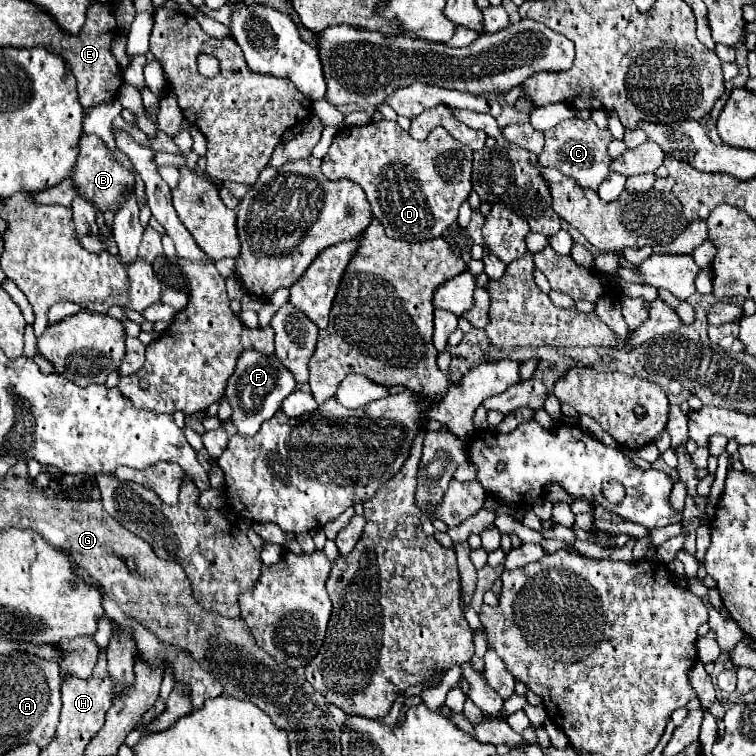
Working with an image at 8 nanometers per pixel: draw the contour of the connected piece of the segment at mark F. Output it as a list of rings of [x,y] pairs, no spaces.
[[[242,353],[238,365],[228,379],[226,399],[232,407],[230,423],[236,427],[238,435],[250,437],[260,431],[260,425],[268,421],[282,405],[282,401],[296,389],[296,381],[286,367],[278,361],[278,357],[266,357],[262,353]]]

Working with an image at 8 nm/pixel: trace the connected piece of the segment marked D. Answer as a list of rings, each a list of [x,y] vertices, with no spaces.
[[[378,121],[368,123],[362,127],[344,127],[334,137],[328,153],[322,159],[322,173],[330,181],[350,179],[358,183],[370,201],[374,215],[384,225],[384,231],[392,239],[406,239],[406,241],[426,241],[440,237],[452,223],[458,219],[458,209],[472,191],[470,183],[472,171],[472,149],[464,147],[456,141],[444,127],[436,127],[424,141],[414,141],[410,133],[400,129],[396,121]]]

